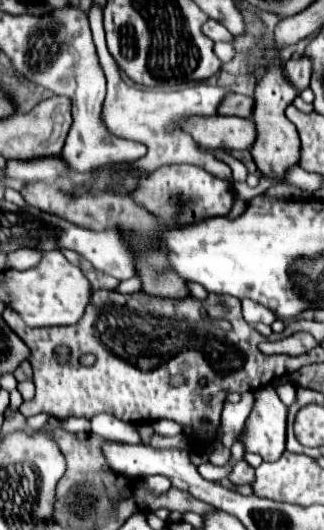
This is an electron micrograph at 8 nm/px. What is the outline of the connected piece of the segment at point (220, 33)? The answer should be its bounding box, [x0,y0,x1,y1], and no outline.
[202,19,234,43]

